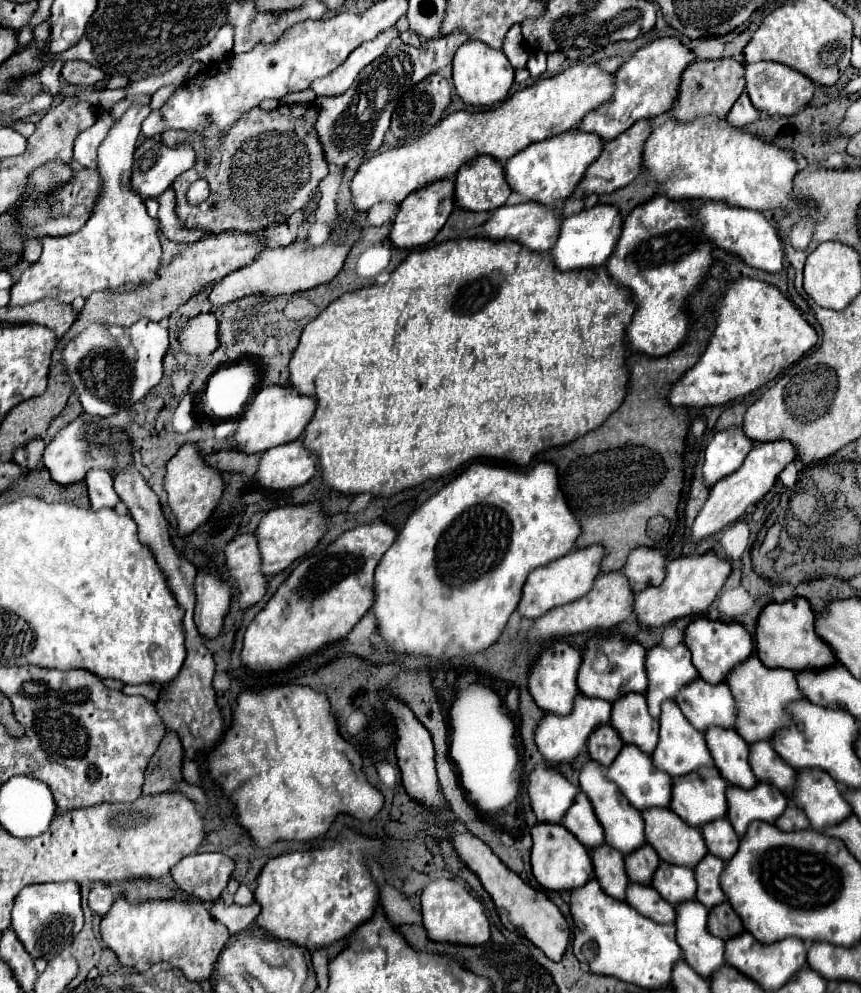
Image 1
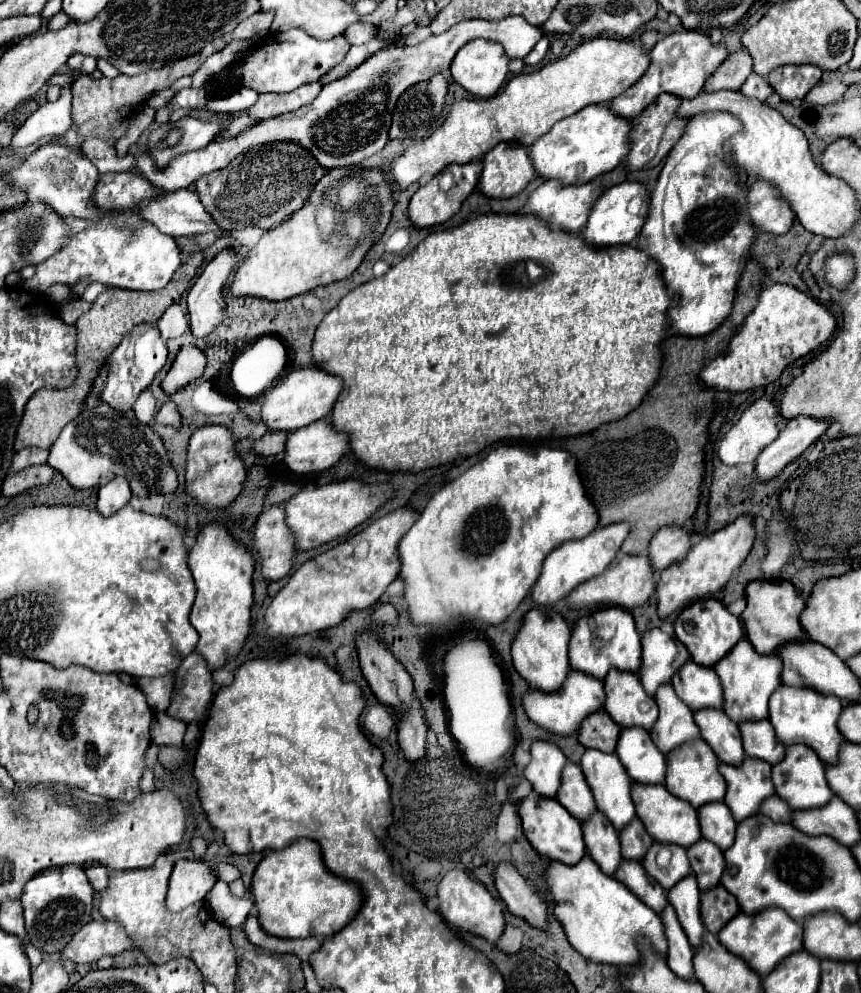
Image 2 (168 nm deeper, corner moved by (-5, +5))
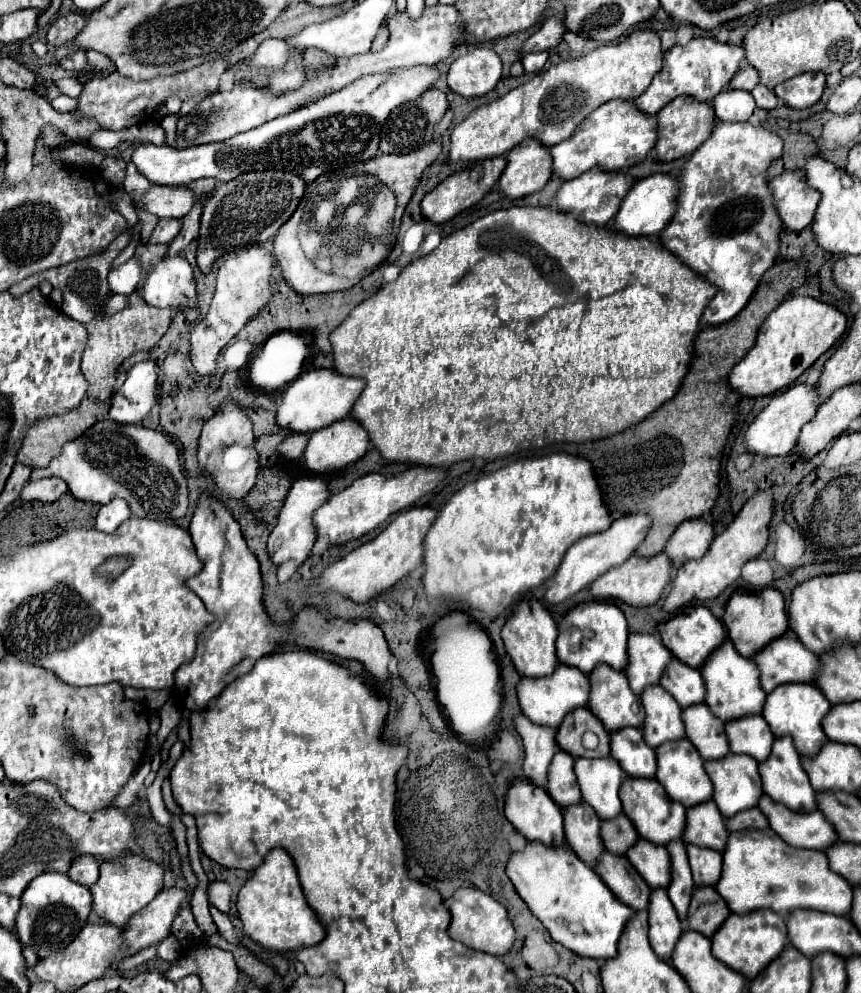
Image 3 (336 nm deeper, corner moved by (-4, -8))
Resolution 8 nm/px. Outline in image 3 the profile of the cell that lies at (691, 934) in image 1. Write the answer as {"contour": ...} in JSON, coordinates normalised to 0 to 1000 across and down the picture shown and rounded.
{"contour":[[[780,850],[776,854],[776,858],[778,858],[778,864],[783,866],[783,890],[778,890],[778,894],[776,894],[776,902],[778,902],[785,918],[787,918],[792,933],[797,933],[799,912],[801,912],[804,898],[806,898],[806,888],[804,888],[799,864],[797,864],[797,852],[794,850]]]}

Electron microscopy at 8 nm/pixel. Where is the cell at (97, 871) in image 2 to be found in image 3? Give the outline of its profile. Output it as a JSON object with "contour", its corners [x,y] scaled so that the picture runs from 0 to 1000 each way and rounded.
{"contour":[[[100,862],[100,866],[91,866],[91,870],[86,870],[86,874],[81,874],[81,884],[100,894],[105,894],[111,886],[114,886],[114,866],[105,866],[105,862]]]}

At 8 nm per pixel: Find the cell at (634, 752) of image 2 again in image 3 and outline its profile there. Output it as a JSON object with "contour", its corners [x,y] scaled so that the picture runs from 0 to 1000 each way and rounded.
{"contour":[[[722,733],[722,737],[708,739],[711,763],[718,765],[722,775],[734,783],[760,783],[762,757],[746,745],[741,733]]]}

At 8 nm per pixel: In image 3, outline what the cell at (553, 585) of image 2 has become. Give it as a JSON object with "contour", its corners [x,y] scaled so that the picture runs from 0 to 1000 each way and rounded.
{"contour":[[[748,518],[727,520],[727,522],[711,526],[711,530],[706,534],[695,536],[695,538],[685,538],[685,540],[671,544],[669,548],[664,548],[660,552],[660,556],[655,558],[641,586],[636,588],[636,594],[632,598],[632,606],[634,608],[650,608],[657,602],[664,602],[674,594],[683,592],[692,582],[704,578],[708,572],[715,572],[722,566],[727,566],[736,558],[739,550],[748,544],[755,528],[757,528],[755,520],[748,520]]]}

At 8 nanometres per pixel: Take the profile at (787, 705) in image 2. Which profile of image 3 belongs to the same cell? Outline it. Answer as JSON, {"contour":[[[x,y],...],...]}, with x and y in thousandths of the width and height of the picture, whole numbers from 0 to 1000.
{"contour":[[[913,689],[913,693],[904,693],[904,697],[892,699],[894,705],[890,705],[890,717],[885,721],[894,729],[901,743],[920,741],[922,751],[931,761],[948,761],[952,753],[959,749],[959,739],[955,735],[955,725],[964,717],[966,709],[959,705],[955,695],[950,693],[936,693],[934,689]]]}

